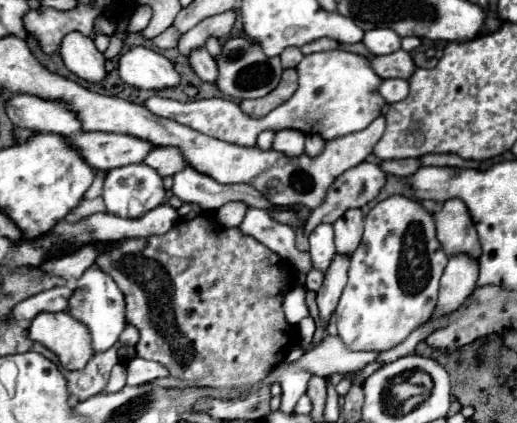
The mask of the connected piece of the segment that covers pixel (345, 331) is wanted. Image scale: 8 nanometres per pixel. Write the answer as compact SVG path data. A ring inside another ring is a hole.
M399 194L377 202L365 216L365 232L359 250L351 256L349 282L343 288L335 310L338 335L345 346L351 350L383 352L403 342L415 328L425 324L435 310L439 278L447 260L449 256L441 250L441 244L435 238L433 214L429 214L421 202Z

